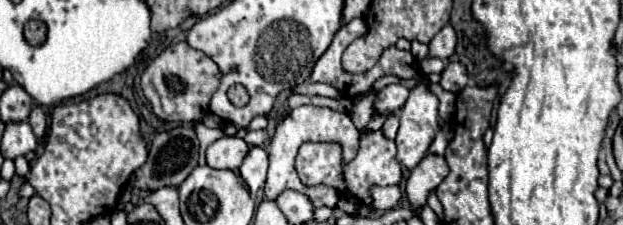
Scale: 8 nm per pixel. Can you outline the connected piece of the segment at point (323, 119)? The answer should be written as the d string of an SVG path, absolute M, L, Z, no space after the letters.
M299 106L299 108L295 108L291 112L291 116L283 118L277 124L277 132L267 146L269 170L267 170L267 182L263 188L265 198L275 200L283 190L297 190L313 202L313 208L321 208L321 206L335 208L335 204L339 200L337 190L323 186L323 184L321 186L303 186L297 172L295 172L293 162L295 162L297 150L303 142L337 142L343 146L343 162L351 162L359 150L359 130L355 128L355 124L351 122L347 112L335 112L331 108L321 108L321 106Z

